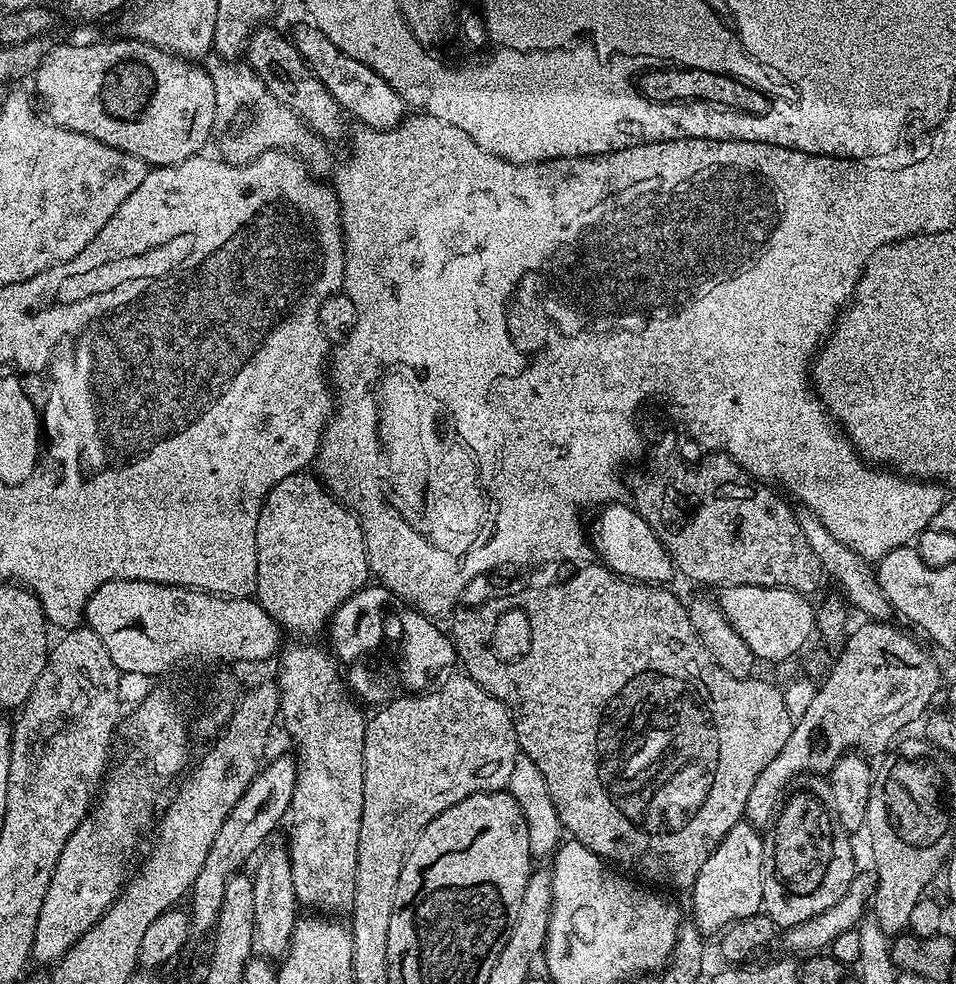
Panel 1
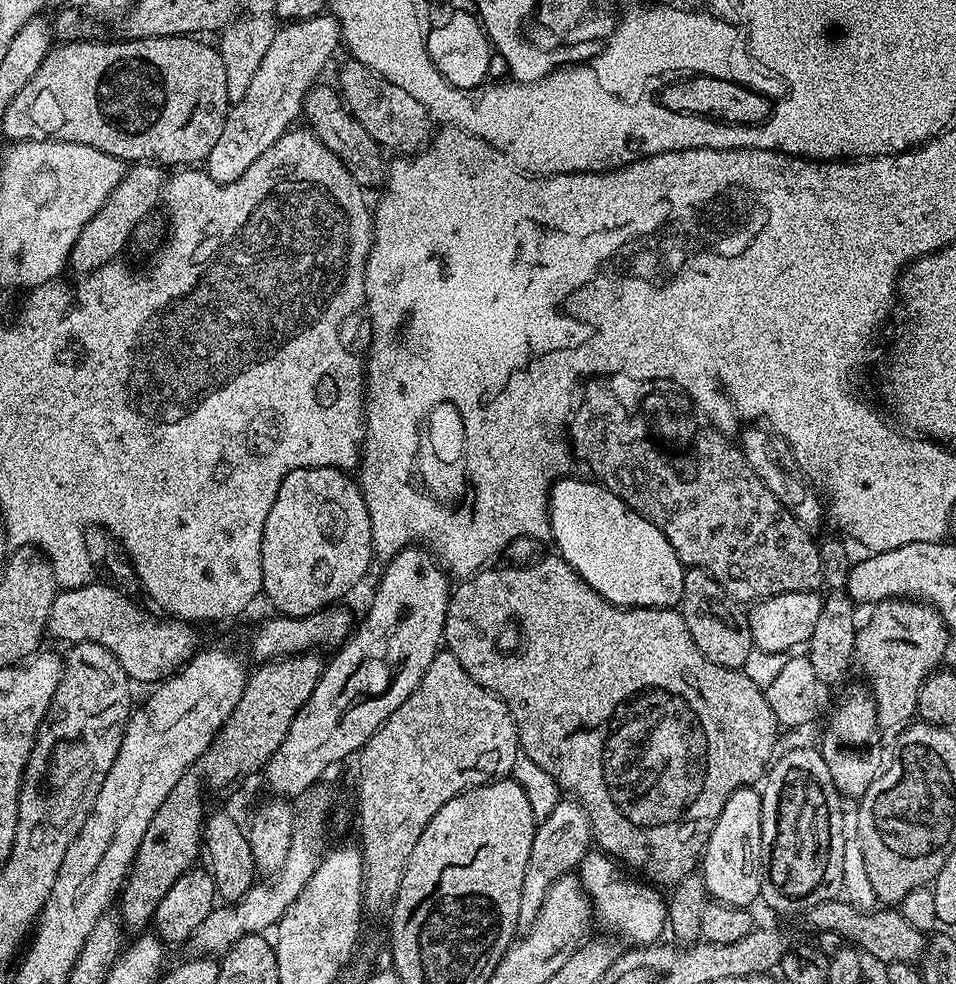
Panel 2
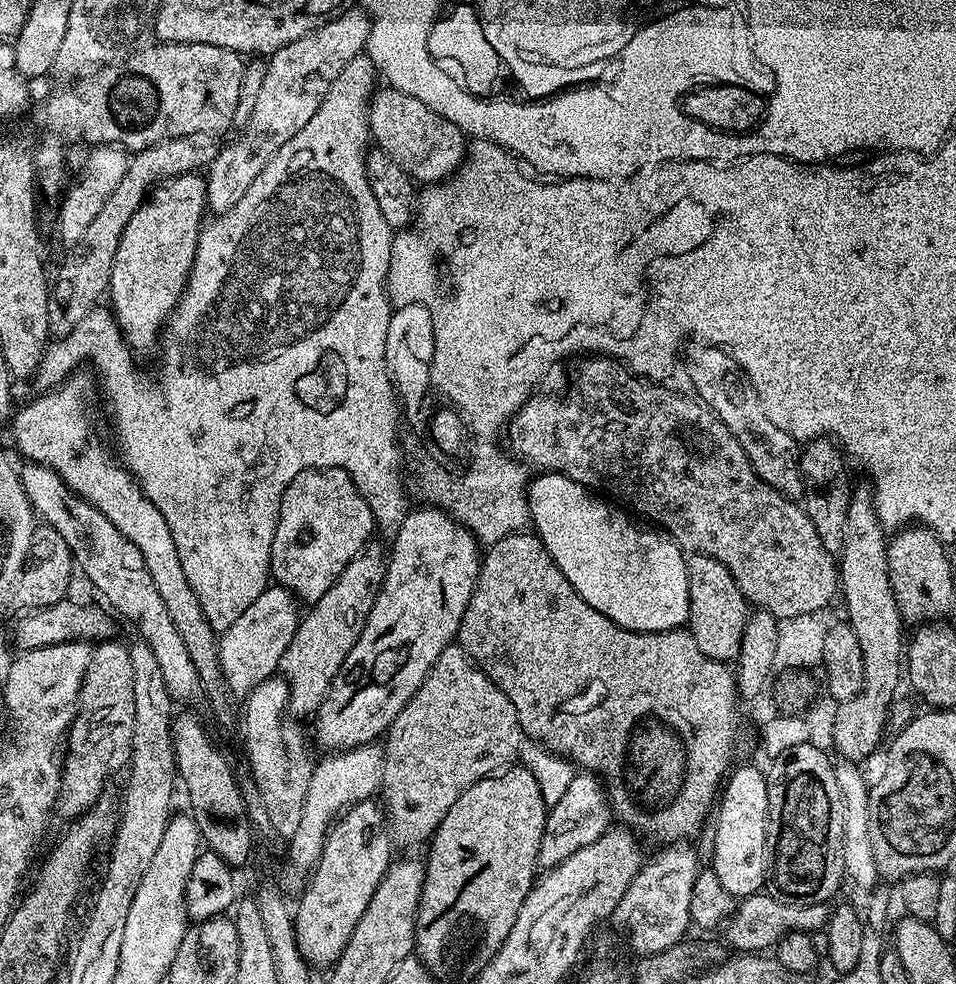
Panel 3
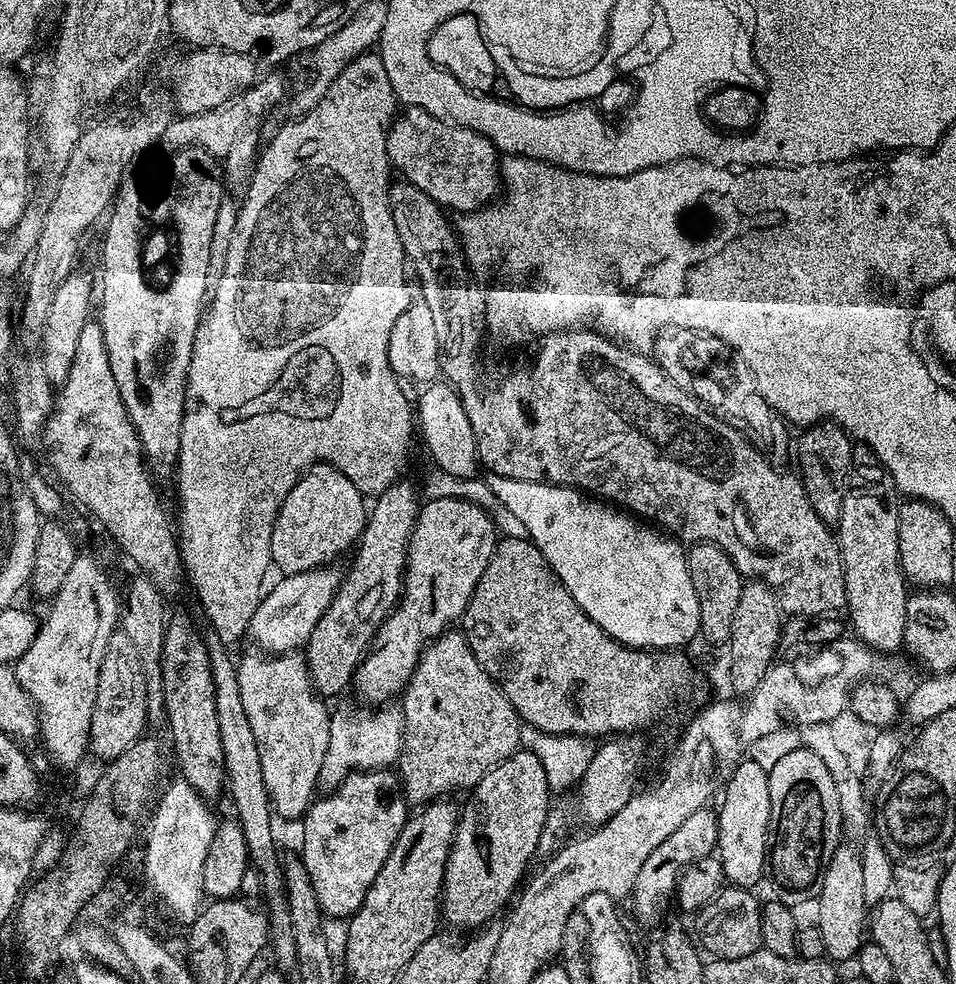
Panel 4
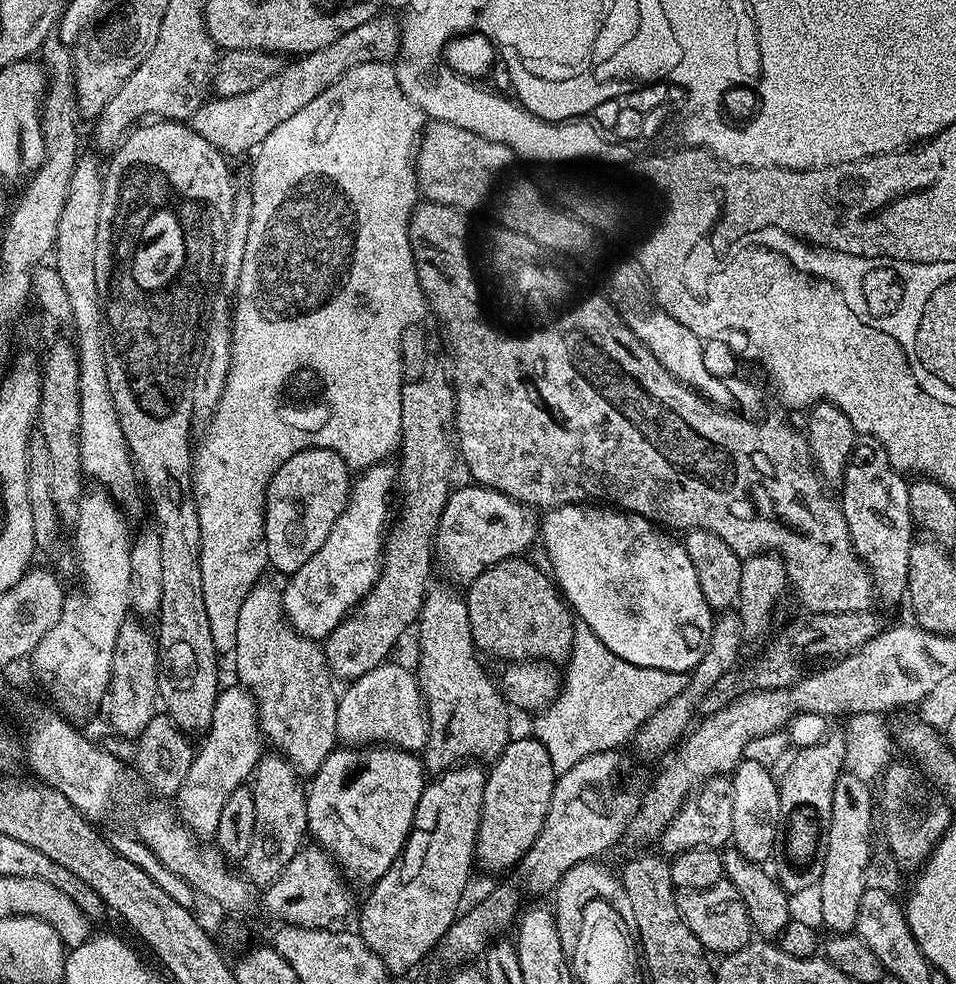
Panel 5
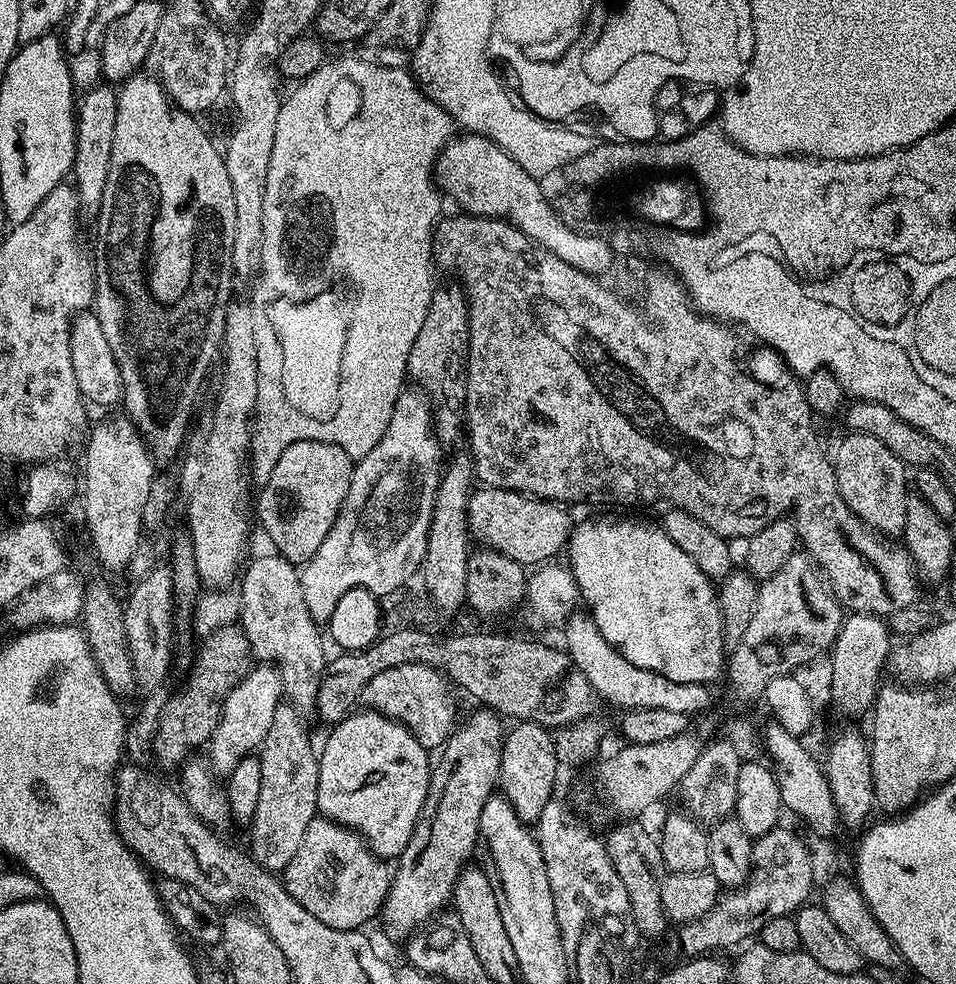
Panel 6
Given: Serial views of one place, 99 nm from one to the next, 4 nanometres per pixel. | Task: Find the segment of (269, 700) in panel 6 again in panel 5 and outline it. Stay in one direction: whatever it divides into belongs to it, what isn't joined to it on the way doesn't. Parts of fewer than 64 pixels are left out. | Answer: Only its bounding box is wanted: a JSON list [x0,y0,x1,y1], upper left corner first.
[174,687,262,838]

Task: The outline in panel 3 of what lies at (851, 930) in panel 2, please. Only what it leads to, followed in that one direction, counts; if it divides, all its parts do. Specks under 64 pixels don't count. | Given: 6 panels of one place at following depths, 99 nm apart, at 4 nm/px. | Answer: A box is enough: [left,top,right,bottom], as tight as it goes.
[723,894,830,954]

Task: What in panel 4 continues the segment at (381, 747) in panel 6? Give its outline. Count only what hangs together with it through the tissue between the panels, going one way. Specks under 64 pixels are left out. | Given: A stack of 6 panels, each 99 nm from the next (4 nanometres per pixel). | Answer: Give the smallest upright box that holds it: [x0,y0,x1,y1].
[302,770,410,918]

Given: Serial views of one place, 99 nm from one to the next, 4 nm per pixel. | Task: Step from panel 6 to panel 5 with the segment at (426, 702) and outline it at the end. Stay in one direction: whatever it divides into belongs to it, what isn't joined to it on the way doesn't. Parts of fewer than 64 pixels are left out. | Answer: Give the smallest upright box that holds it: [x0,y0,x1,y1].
[336,662,428,753]

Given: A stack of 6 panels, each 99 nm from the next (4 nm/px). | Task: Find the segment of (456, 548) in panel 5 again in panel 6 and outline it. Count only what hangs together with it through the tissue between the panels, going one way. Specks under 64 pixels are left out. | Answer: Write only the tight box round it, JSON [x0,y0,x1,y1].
[468,486,574,566]

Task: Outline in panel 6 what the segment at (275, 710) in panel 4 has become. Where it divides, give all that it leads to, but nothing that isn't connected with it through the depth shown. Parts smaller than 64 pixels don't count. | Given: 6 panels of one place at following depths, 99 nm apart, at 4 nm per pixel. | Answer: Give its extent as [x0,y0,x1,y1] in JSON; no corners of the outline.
[238,555,326,710]

